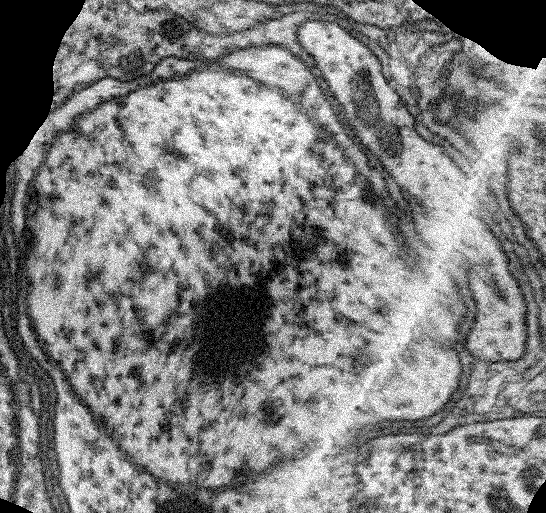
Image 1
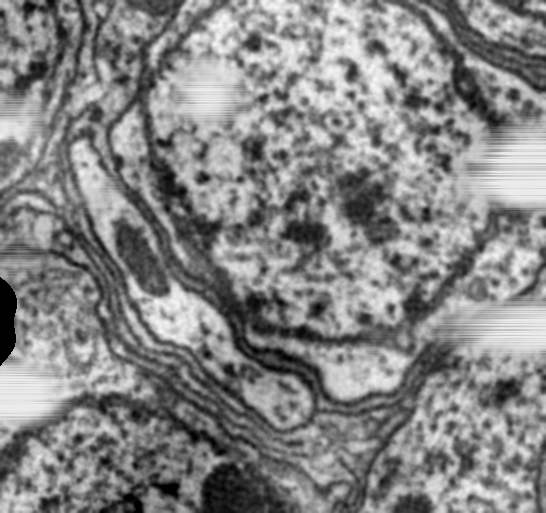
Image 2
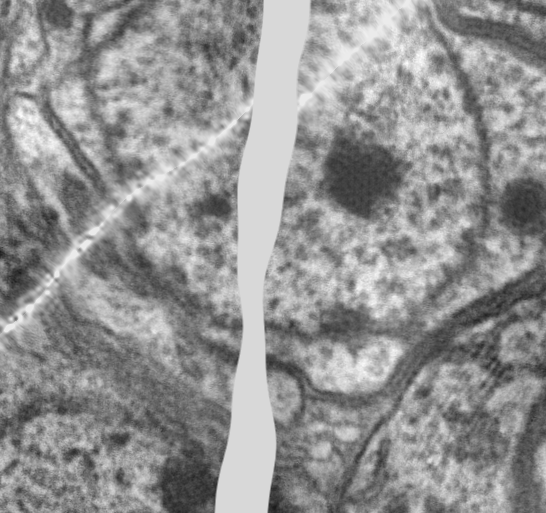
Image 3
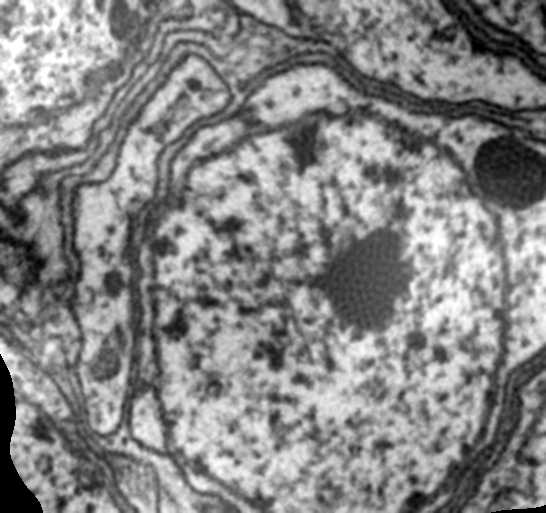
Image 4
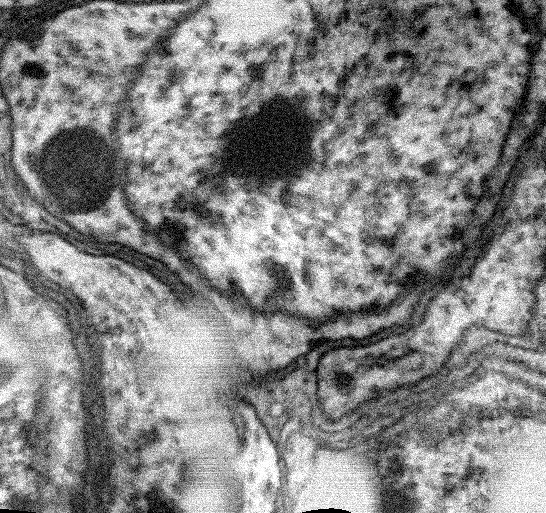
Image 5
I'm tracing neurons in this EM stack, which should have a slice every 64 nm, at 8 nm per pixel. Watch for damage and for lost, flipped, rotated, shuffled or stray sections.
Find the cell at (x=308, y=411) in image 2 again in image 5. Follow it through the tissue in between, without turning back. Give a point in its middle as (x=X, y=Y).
(x=500, y=295)

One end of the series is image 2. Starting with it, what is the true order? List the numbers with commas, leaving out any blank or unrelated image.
2, 3, 1, 4, 5

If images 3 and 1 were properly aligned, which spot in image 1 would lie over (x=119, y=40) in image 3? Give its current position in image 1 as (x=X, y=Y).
(x=186, y=83)

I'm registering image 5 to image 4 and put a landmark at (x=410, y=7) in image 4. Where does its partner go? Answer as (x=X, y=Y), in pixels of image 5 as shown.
(x=136, y=373)

